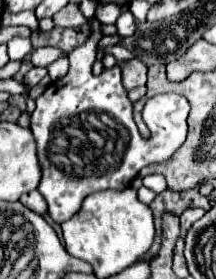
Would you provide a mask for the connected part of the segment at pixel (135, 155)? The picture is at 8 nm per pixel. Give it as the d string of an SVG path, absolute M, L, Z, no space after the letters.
M92 18L90 26L92 26L92 36L83 45L76 46L72 50L68 58L70 70L64 76L64 80L50 84L46 92L36 100L36 110L32 112L32 124L30 124L30 130L38 144L38 160L42 166L42 180L40 180L38 192L48 202L48 212L52 220L58 224L72 218L80 210L82 200L90 192L112 188L112 184L114 184L114 190L122 190L134 180L134 176L144 166L172 158L178 146L182 146L182 142L186 140L186 132L188 132L186 118L190 112L190 104L186 102L184 96L178 96L178 94L160 94L160 96L150 98L142 110L142 118L150 130L150 138L144 138L138 132L132 120L132 102L128 100L128 92L122 86L120 70L118 68L104 70L100 76L92 74L97 45L102 38L102 32L100 32L100 22L96 18Z

